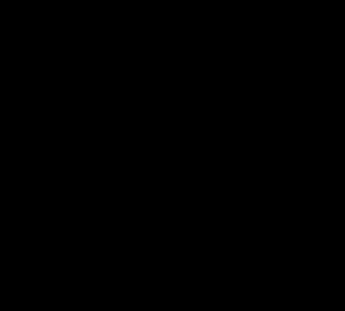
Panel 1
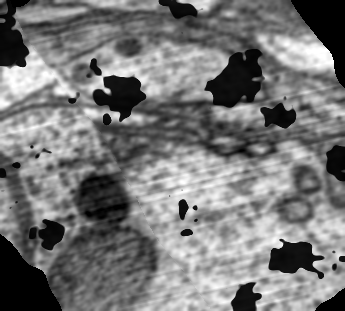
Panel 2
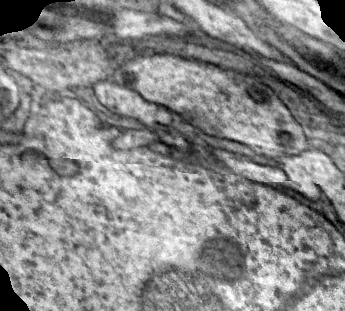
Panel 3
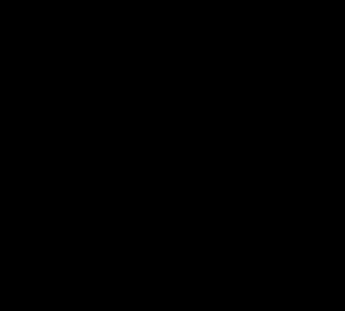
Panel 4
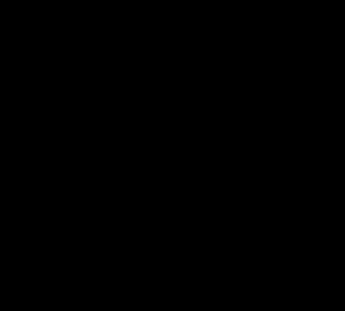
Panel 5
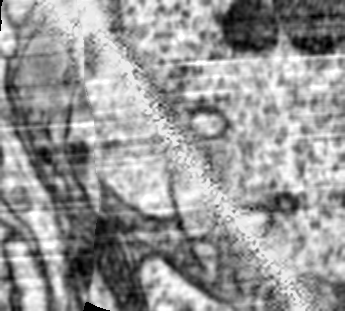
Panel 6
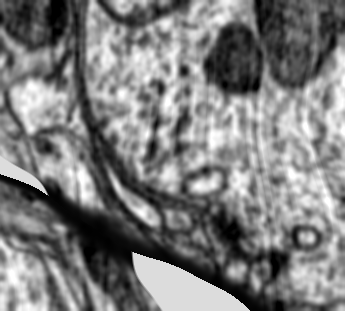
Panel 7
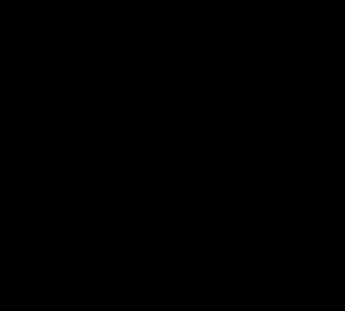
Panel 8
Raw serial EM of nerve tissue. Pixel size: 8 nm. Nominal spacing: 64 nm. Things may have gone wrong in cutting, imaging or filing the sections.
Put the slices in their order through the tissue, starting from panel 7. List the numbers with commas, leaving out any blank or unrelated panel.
7, 6, 2, 3

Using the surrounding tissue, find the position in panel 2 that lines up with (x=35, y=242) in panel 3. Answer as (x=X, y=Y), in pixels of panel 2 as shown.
(x=286, y=293)

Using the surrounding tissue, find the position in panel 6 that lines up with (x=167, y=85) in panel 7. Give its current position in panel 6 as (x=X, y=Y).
(x=187, y=26)

